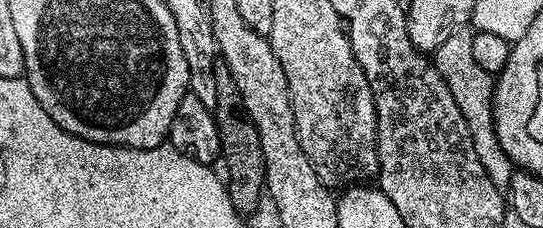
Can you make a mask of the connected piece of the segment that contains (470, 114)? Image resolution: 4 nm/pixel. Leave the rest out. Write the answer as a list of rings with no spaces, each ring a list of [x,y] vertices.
[[[468,28],[454,32],[454,36],[450,36],[450,40],[446,40],[446,44],[442,44],[442,48],[436,50],[434,65],[442,80],[446,80],[450,88],[450,96],[454,96],[454,104],[458,104],[462,116],[466,116],[466,124],[474,140],[474,152],[478,152],[478,160],[482,160],[482,168],[486,168],[490,180],[501,192],[504,192],[508,189],[514,167],[506,152],[502,152],[502,144],[498,144],[492,107],[494,78],[474,60],[472,36],[473,31]]]

